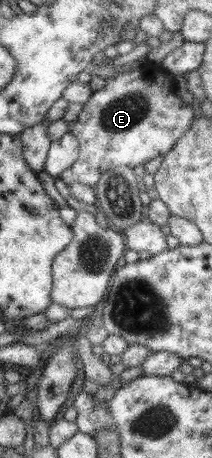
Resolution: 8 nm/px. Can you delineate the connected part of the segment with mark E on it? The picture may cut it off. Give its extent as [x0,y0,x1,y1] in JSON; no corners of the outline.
[59,61,194,188]

